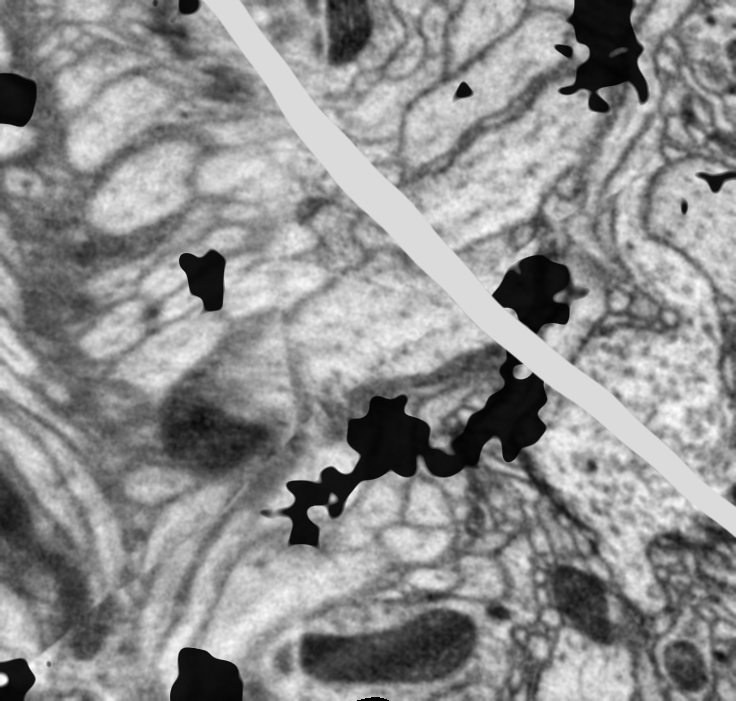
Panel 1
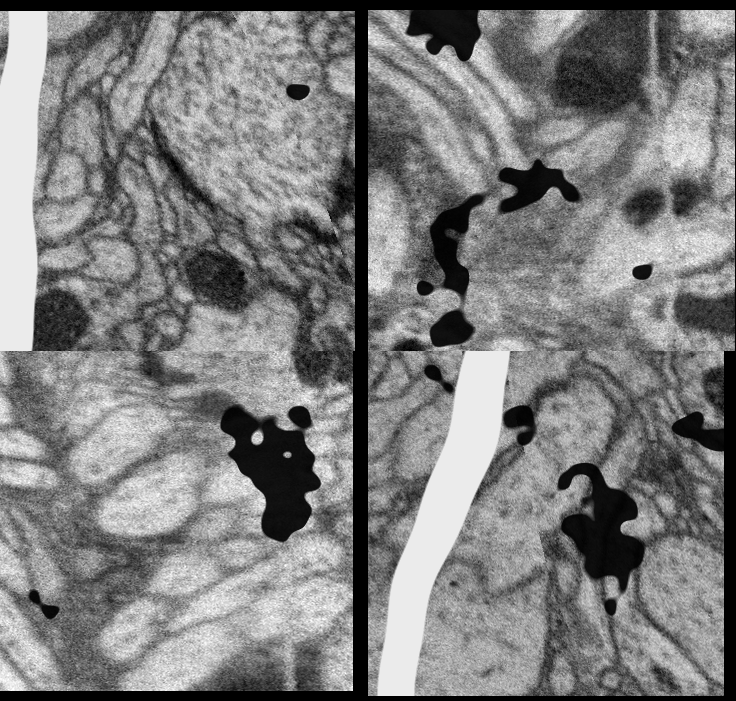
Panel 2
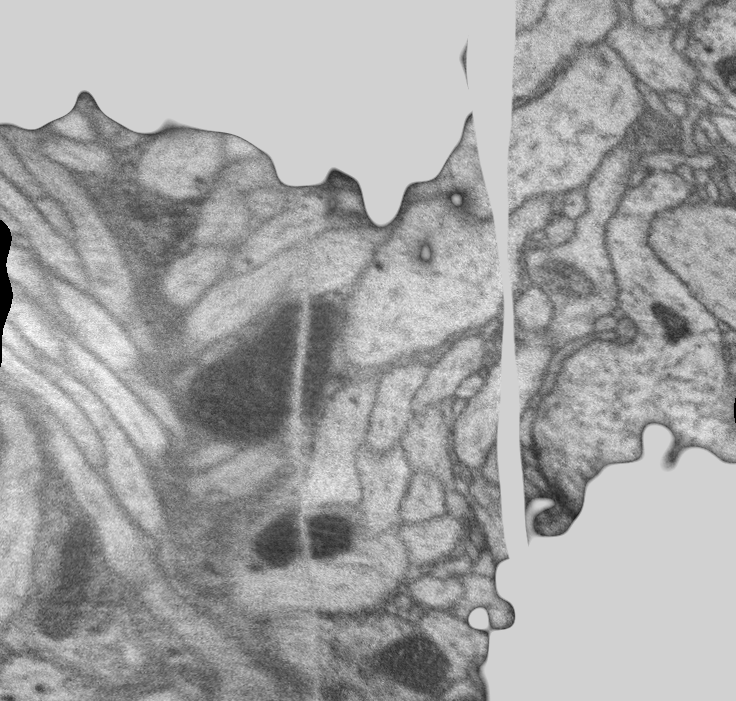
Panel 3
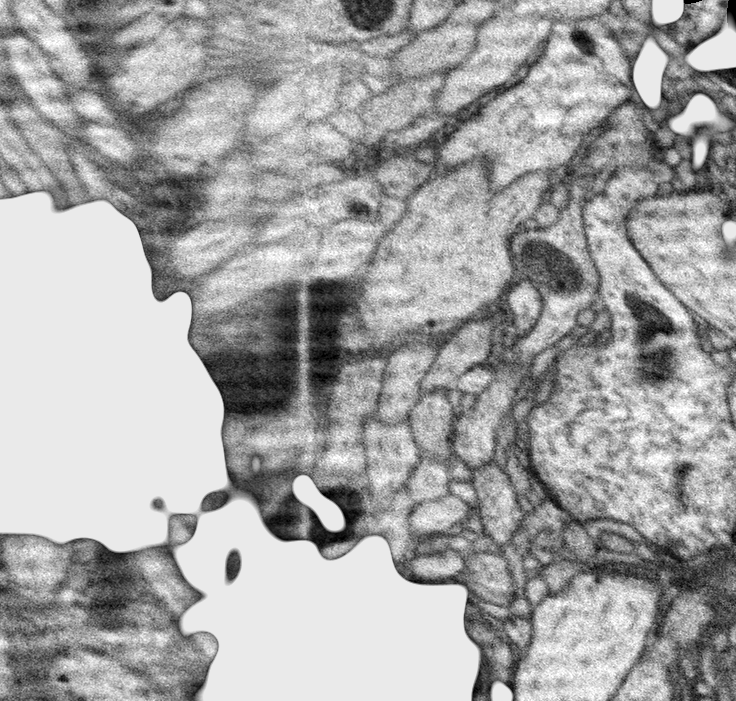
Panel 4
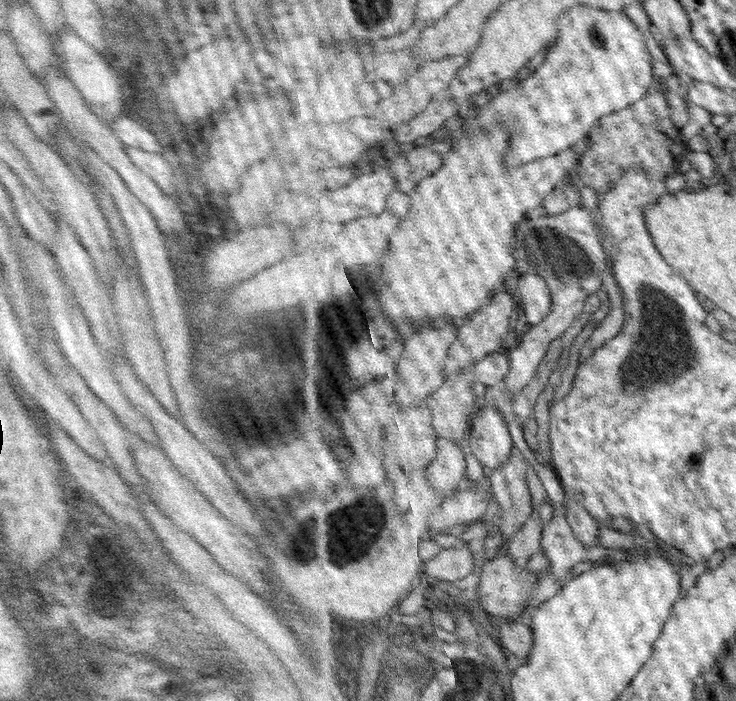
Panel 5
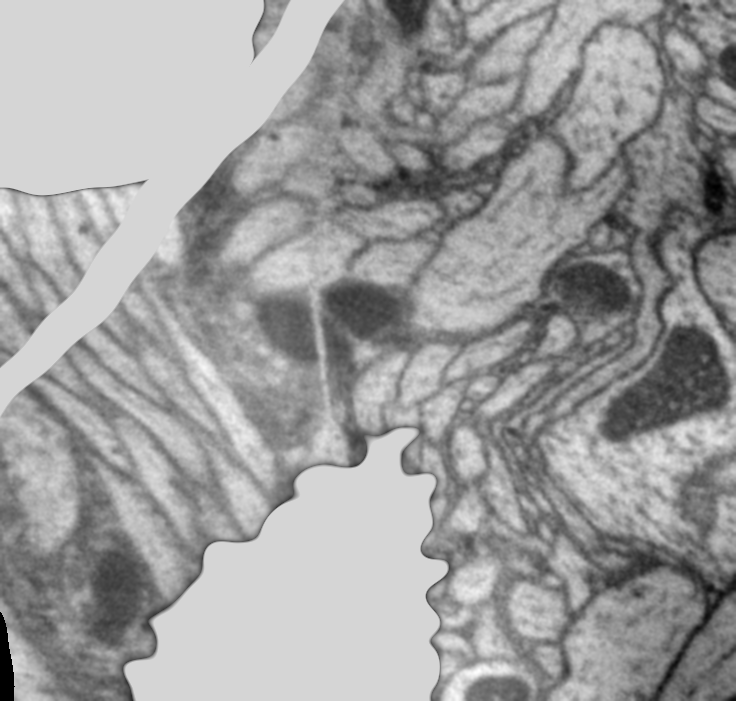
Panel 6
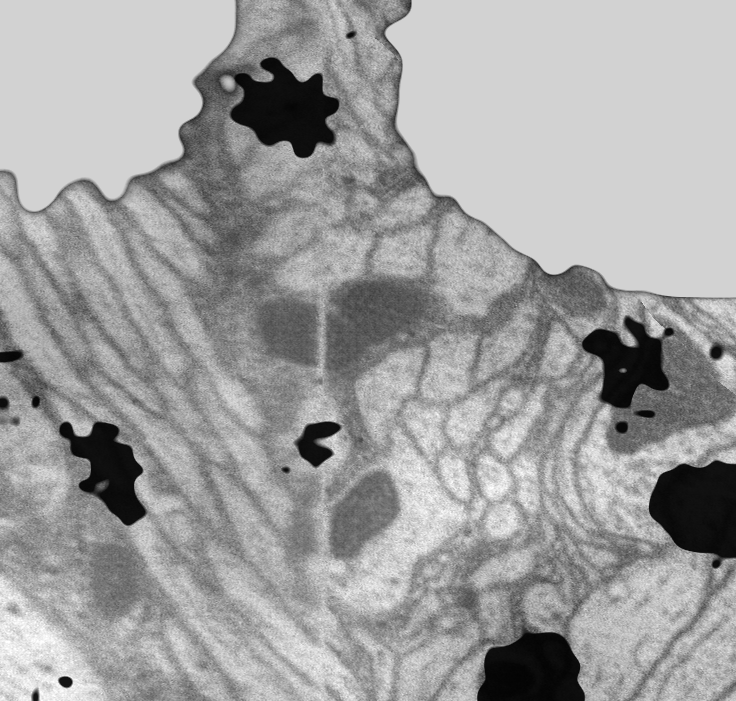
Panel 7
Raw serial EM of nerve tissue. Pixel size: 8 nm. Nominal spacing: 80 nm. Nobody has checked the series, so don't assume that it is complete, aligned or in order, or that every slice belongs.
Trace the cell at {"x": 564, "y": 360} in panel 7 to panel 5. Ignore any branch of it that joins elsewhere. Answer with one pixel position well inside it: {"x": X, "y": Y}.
{"x": 537, "y": 294}

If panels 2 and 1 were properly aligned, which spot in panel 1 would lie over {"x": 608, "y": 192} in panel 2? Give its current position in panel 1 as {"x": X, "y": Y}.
{"x": 243, "y": 531}

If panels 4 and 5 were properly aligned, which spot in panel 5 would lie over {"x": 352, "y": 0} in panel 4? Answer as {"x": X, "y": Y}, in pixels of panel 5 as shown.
{"x": 358, "y": 5}

